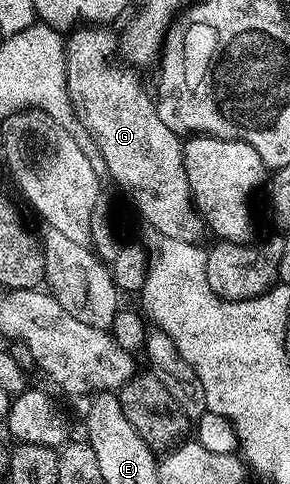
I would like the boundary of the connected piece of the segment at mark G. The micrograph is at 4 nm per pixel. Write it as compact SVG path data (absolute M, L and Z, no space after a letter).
M89 23L84 27L77 27L68 34L65 42L66 47L66 81L67 91L70 95L70 101L73 104L73 109L77 113L80 122L84 124L84 128L88 130L92 144L97 144L97 149L101 152L101 157L105 160L105 165L109 168L109 173L129 192L129 197L133 200L135 208L141 212L141 217L154 229L157 233L162 233L160 236L166 241L178 241L179 243L201 243L204 242L204 237L207 237L207 226L205 221L197 211L196 205L193 204L193 196L191 195L191 187L187 183L187 171L185 170L185 150L183 141L178 134L171 131L171 127L167 127L167 123L163 123L163 119L159 119L157 107L154 98L147 90L141 86L141 81L136 77L132 68L126 67L124 64L113 65L113 56L118 56L119 53L119 37L118 34L113 34L109 27L98 27L96 24Z

